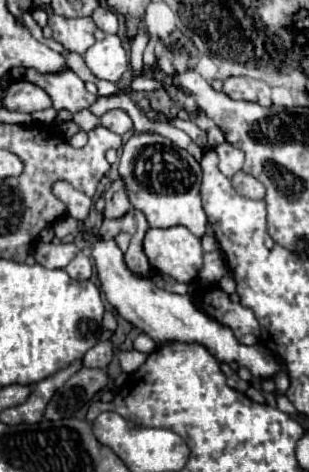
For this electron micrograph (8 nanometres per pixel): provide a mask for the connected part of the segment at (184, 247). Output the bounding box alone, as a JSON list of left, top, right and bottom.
[143,226,203,282]

